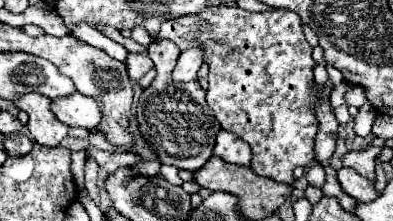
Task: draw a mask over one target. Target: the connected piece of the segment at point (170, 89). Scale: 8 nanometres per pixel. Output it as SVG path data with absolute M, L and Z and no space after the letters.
M165 39L161 43L159 41L151 43L147 51L151 61L155 63L157 75L149 85L149 89L141 93L137 105L137 121L139 121L141 135L153 147L161 163L175 165L177 169L197 171L213 155L215 137L221 125L215 119L213 111L209 109L205 101L205 91L201 89L199 83L191 83L191 89L177 89L175 81L171 79L171 71L179 57L179 47L175 47L175 43Z

